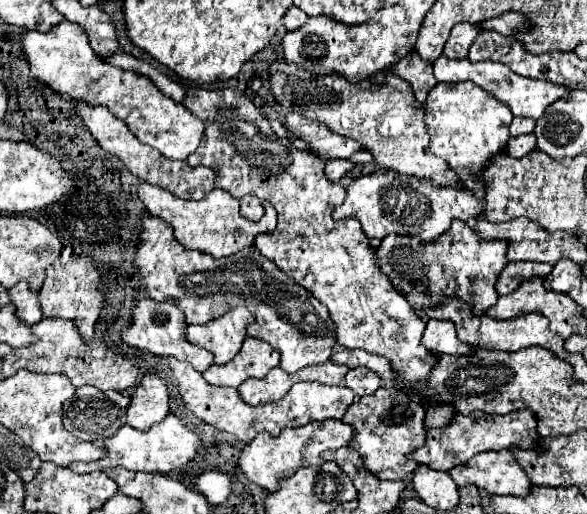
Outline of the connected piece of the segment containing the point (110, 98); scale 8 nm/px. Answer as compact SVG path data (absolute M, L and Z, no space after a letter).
M61 20L49 32L21 32L19 46L27 58L31 78L39 84L45 84L53 92L65 94L73 100L83 100L91 106L107 106L109 112L115 118L123 120L143 144L157 148L171 160L187 160L187 156L197 150L205 130L203 122L195 118L187 108L183 108L183 104L177 104L171 98L163 96L147 76L119 70L101 62L101 58L89 46L85 32L77 24Z

